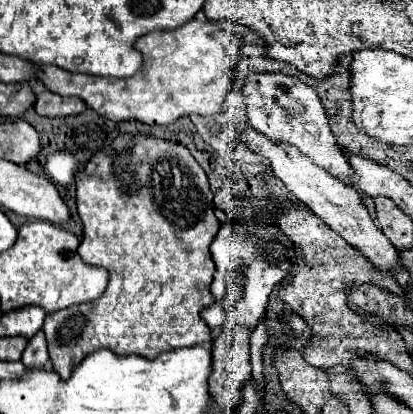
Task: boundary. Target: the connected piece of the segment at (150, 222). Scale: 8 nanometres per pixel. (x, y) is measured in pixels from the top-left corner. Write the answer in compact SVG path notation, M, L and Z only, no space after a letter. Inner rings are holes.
M117 136L115 142L111 144L105 152L99 152L93 156L93 160L85 166L85 174L77 172L75 176L75 184L77 184L77 212L83 220L83 228L85 228L85 238L79 246L79 256L85 264L91 266L101 266L109 272L109 284L105 288L105 292L99 296L99 300L91 302L91 304L79 304L75 308L67 308L63 312L55 312L55 314L47 314L45 324L43 324L43 332L47 338L47 346L49 346L49 358L53 364L53 370L59 374L61 380L67 380L75 366L79 366L83 362L85 356L107 348L117 356L129 356L129 354L139 354L143 358L157 358L161 352L169 352L175 348L183 348L183 346L197 346L197 344L205 344L211 342L211 328L207 326L207 322L201 318L201 312L205 308L209 308L213 304L213 294L209 292L209 286L213 282L215 276L215 262L211 258L209 246L217 236L217 230L221 226L221 222L217 220L217 216L213 214L213 194L209 190L209 182L207 176L203 172L203 168L195 162L195 158L189 154L189 150L181 144L173 144L173 142L165 142L165 140L157 140L157 138L145 138L145 136Z

